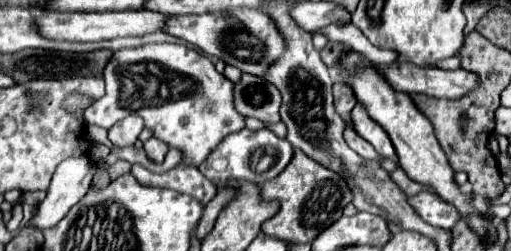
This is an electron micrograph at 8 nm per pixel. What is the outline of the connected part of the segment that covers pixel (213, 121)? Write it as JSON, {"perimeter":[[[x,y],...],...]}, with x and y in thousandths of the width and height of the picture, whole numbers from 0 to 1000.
{"perimeter":[[[311,171],[311,179],[280,179],[268,195],[225,203],[221,235],[205,267],[205,339],[209,339],[205,386],[166,434],[166,482],[213,514],[229,482],[245,474],[249,458],[268,450],[284,474],[288,506],[299,522],[299,546],[327,570],[335,594],[358,610],[354,657],[362,665],[389,665],[444,538],[479,514],[479,458],[472,458],[460,434],[460,386],[456,386],[460,331],[448,323],[436,291],[429,291],[417,243],[409,243],[401,219],[362,179]]]}

